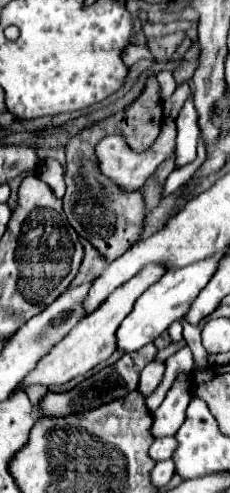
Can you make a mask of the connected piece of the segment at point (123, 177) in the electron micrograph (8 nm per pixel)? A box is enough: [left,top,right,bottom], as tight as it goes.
[97,118,177,192]

